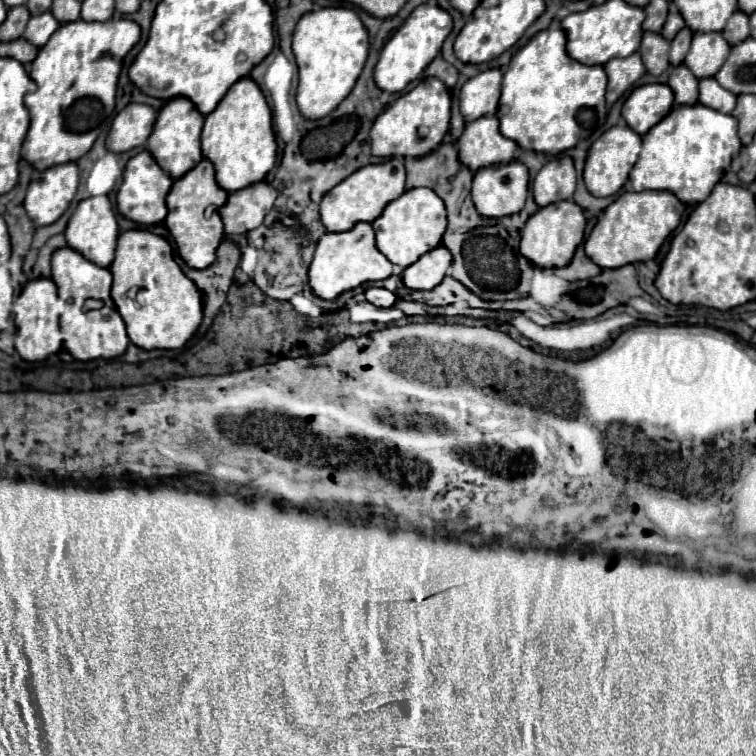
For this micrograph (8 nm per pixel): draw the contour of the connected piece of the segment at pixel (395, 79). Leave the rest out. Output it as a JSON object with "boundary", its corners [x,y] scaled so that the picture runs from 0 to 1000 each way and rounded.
{"boundary":[[[556,5],[545,13],[540,26],[526,37],[526,42],[511,56],[503,69],[503,79],[495,90],[495,106],[500,116],[511,122],[529,122],[545,106],[550,106],[558,93],[577,77],[585,63],[585,56],[598,42],[595,19],[579,5]]]}

